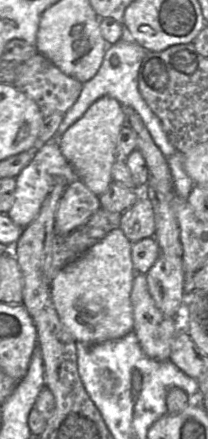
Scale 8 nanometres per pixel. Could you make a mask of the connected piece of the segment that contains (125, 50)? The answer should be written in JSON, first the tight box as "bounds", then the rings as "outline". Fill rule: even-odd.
{"bounds":[56,39,176,157],"outline":[[[121,39],[118,42],[108,45],[103,58],[103,62],[97,74],[83,83],[82,91],[74,105],[65,113],[63,121],[56,132],[56,140],[66,132],[66,130],[79,120],[88,108],[99,98],[109,96],[116,99],[125,109],[133,109],[141,117],[144,125],[149,131],[153,142],[158,147],[164,157],[169,157],[176,152],[176,149],[169,142],[160,120],[149,108],[138,88],[138,74],[142,60],[147,53],[151,52],[136,43],[134,40]]]}

